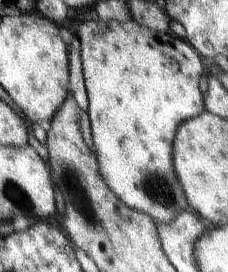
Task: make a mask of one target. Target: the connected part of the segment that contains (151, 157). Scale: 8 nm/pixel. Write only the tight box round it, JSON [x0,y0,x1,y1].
[76,20,205,222]

